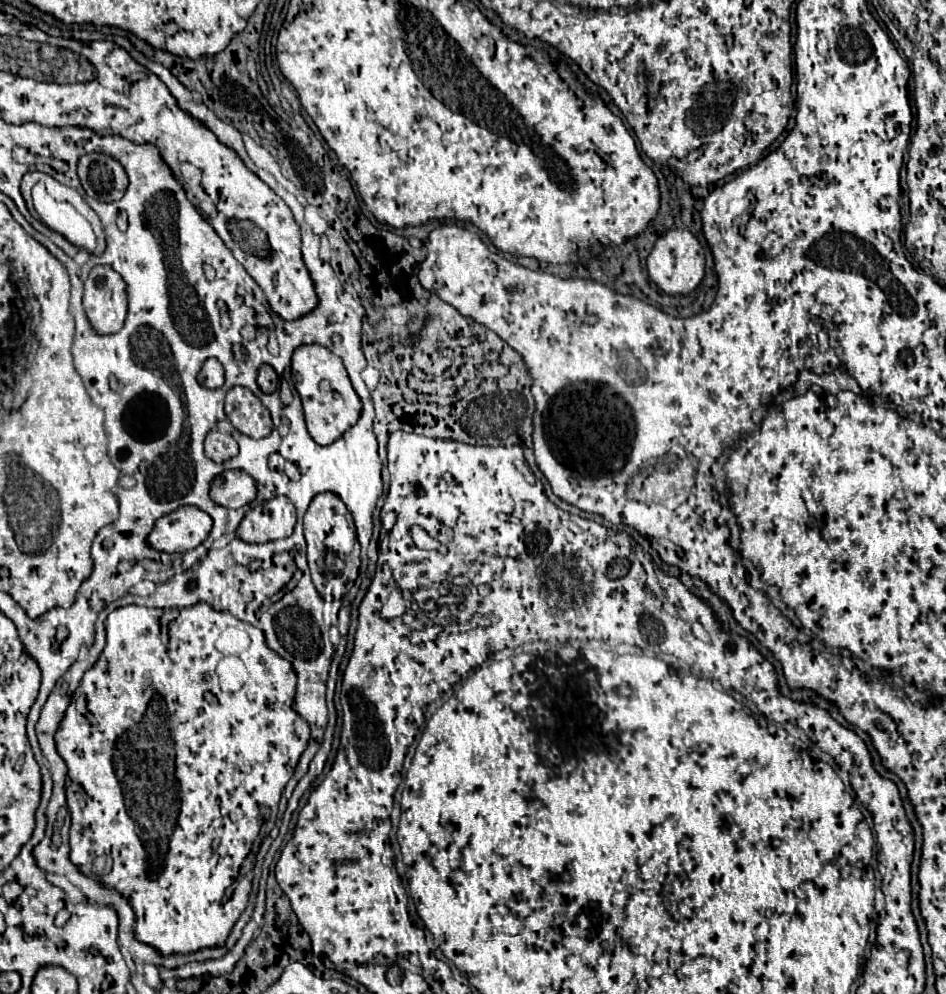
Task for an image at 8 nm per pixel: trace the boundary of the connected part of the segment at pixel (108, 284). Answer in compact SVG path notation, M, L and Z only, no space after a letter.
M107 264L95 266L85 280L83 308L97 334L119 332L127 316L125 280Z

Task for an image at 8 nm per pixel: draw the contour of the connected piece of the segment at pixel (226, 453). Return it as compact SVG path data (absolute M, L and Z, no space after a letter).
M211 430L205 438L205 454L217 462L217 464L223 464L225 460L231 460L233 456L237 456L239 452L239 446L237 442L233 440L231 434L221 434L217 430Z

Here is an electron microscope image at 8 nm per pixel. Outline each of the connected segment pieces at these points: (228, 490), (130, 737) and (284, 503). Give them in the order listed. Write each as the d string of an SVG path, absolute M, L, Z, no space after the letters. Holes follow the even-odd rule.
M225 470L211 484L211 498L225 508L241 508L257 498L255 480L243 470Z
M199 602L199 604L191 606L191 608L181 608L177 612L181 614L181 618L171 620L171 624L169 624L169 648L165 648L163 642L161 642L161 616L165 614L165 610L137 606L137 604L121 606L121 608L113 610L105 620L105 628L107 628L105 650L101 652L97 664L89 672L85 672L77 692L73 694L73 700L71 700L69 708L65 710L61 726L59 726L57 734L55 734L59 756L65 760L67 768L69 768L67 806L69 806L69 812L71 812L71 862L85 876L103 882L105 886L121 892L121 896L125 896L129 900L129 904L131 904L131 908L135 910L135 916L137 916L137 922L135 922L137 940L157 948L161 954L197 952L199 948L205 948L205 946L221 946L221 944L225 944L237 916L241 916L241 912L247 906L249 892L251 892L251 880L253 880L255 856L259 852L263 836L267 836L271 832L271 828L275 826L277 804L279 804L281 792L283 792L285 784L289 782L289 778L293 776L295 766L299 762L299 756L303 754L303 750L307 746L307 740L309 740L309 724L297 712L293 712L293 694L295 694L295 682L297 682L297 678L293 674L293 668L291 668L291 664L287 660L283 660L281 656L277 656L273 650L267 648L265 636L263 636L261 630L257 630L255 626L251 626L247 622L237 620L229 612L215 612L205 602ZM227 626L241 626L251 638L249 650L243 650L243 654L239 654L239 658L245 662L245 666L249 670L249 680L235 694L233 692L221 692L219 684L217 684L217 674L215 674L217 660L223 658L223 654L217 652L217 638L221 636L223 628L227 628ZM177 744L187 746L189 776L195 778L195 780L201 780L201 784L199 784L201 800L191 800L191 804L189 804L189 824L177 824L179 814L181 814L181 788L179 788L177 776L175 776ZM97 856L111 856L113 858L113 868L111 868L109 874L105 874L105 876L93 874L91 868L93 868L93 860Z
M285 496L257 504L239 524L237 536L245 542L271 542L293 534L295 506Z

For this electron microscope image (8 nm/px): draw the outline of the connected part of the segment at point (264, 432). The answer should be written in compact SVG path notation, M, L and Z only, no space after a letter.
M235 386L225 396L225 414L231 424L251 438L265 438L273 430L273 420L263 402L243 386Z

